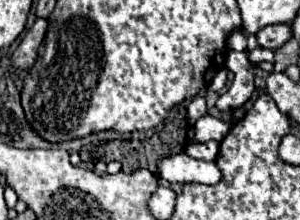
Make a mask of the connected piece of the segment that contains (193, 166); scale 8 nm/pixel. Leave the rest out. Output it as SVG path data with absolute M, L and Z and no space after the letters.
M186 153L166 157L160 165L160 177L168 183L204 183L214 185L222 179L222 173L214 161L198 161Z

